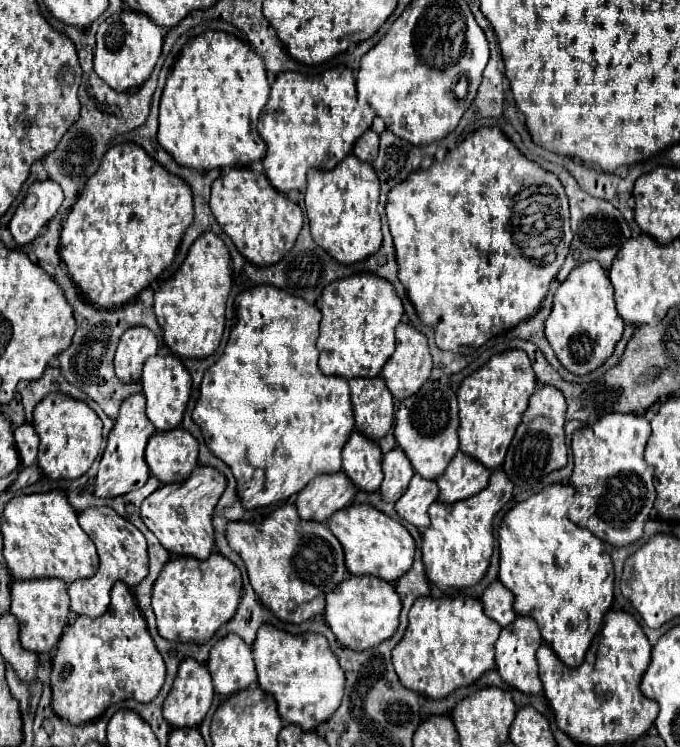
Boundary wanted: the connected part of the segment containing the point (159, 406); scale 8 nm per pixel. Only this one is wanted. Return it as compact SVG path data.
M153 355L143 365L141 385L143 385L143 395L147 397L147 417L155 425L155 429L169 431L179 427L191 395L191 375L187 367L181 363L181 359L175 355L165 355L165 357Z

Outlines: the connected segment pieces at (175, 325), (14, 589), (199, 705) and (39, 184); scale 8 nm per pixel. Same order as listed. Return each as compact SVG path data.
M207 231L191 245L179 271L155 293L153 311L163 329L163 339L175 355L203 359L219 347L225 329L225 301L231 291L229 261L231 257L223 239Z
M61 579L15 581L11 585L11 615L15 615L21 629L21 645L33 653L47 653L57 647L69 615L67 583Z
M191 657L179 663L171 693L163 703L163 717L171 727L197 727L213 701L213 683L207 667Z
M47 179L31 183L25 201L17 207L9 223L13 239L19 245L31 243L39 235L41 227L47 225L49 219L57 213L61 203L63 203L63 191L55 181Z

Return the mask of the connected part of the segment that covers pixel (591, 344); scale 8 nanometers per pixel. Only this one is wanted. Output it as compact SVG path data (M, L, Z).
M581 263L559 285L553 297L553 309L547 319L545 335L557 359L575 375L587 375L611 357L617 341L623 335L623 319L615 307L615 295L607 271L599 263Z

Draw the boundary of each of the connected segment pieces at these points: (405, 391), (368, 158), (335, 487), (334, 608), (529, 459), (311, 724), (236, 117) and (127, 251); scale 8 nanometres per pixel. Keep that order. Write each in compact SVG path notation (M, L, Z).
M399 323L397 349L385 363L381 377L385 379L395 399L407 399L429 379L431 375L431 353L427 337L409 323Z
M367 129L355 143L353 147L353 155L363 159L365 163L373 163L375 161L375 155L377 155L377 149L379 149L379 135L373 131L373 129Z
M339 471L311 479L311 483L297 493L295 505L301 519L325 523L335 511L347 507L355 493L357 487L351 483L351 479L347 479L347 475L343 475L343 471Z
M351 575L335 591L327 593L325 621L335 633L337 641L353 651L363 651L389 639L399 625L401 599L393 585L375 575Z
M557 387L535 389L503 463L507 477L517 487L533 487L551 471L567 465L567 447L565 447L565 429L563 429L565 413L567 413L567 401L565 401L565 395Z
M265 623L259 627L259 635L255 637L253 659L259 687L275 697L279 715L285 723L299 725L303 731L313 731L339 709L345 689L345 675L323 635L291 635L271 623Z
M205 31L182 47L167 77L157 139L183 167L211 171L251 165L265 155L265 141L257 133L257 121L267 97L269 81L263 59L231 33Z
M137 143L113 145L101 159L99 169L87 179L83 193L71 207L61 231L61 259L65 261L73 283L85 297L103 309L121 307L137 297L149 281L157 279L171 267L183 233L193 221L193 193L191 187L171 175L161 163L155 163Z

